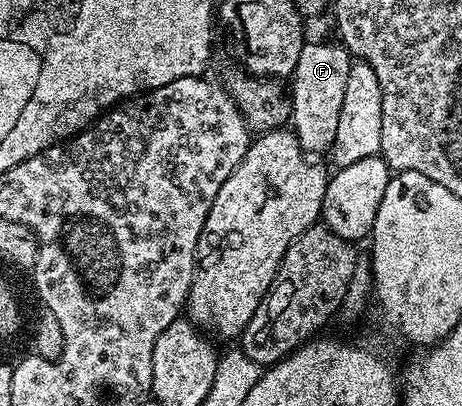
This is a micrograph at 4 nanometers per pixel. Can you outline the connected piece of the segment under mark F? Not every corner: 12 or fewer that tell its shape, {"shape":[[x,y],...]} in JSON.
{"shape":[[305,42],[290,77],[290,127],[331,152],[354,59]]}

